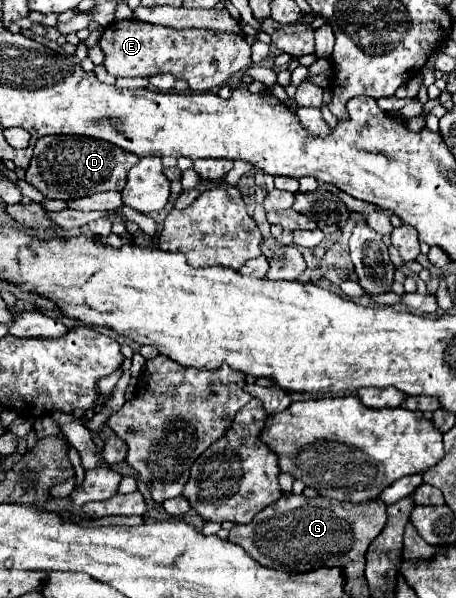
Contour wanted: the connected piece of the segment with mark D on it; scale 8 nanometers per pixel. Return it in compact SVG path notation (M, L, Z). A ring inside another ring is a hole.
M42 136L34 146L34 156L26 168L26 182L42 192L46 198L84 198L96 192L122 190L126 184L128 170L138 164L138 156L112 146L104 140L94 140L88 136Z

